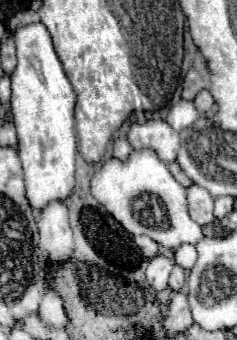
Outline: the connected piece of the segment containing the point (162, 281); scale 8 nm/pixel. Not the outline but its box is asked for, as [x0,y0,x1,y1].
[145,255,174,293]

